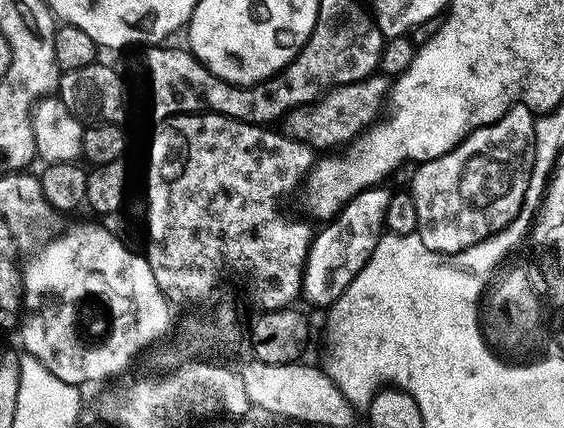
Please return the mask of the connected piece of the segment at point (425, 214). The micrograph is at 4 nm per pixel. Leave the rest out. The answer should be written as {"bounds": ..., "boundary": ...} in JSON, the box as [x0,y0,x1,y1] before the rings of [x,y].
{"bounds":[409,104,536,253],"boundary":[[[514,104],[497,122],[470,132],[453,150],[418,165],[409,186],[417,211],[416,235],[429,250],[459,253],[501,231],[521,212],[534,168],[534,126],[536,113],[523,104]]]}

